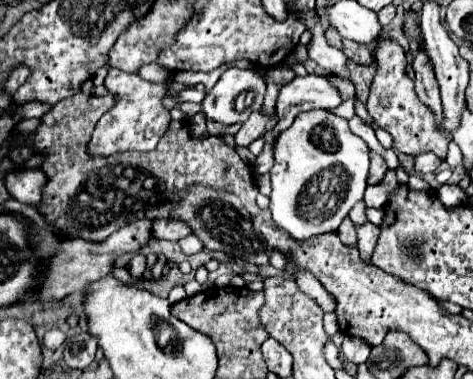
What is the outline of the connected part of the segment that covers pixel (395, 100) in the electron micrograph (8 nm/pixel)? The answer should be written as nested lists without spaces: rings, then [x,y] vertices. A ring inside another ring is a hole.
[[[377,38],[375,48],[373,48],[373,56],[377,60],[377,74],[373,78],[371,92],[369,92],[369,98],[367,98],[369,116],[381,128],[385,128],[391,134],[393,148],[397,148],[399,152],[409,154],[409,156],[419,156],[424,152],[433,152],[441,160],[445,160],[449,142],[439,134],[433,112],[429,108],[425,108],[425,104],[417,98],[415,88],[413,88],[413,80],[405,76],[407,62],[405,62],[403,48],[393,40]]]

